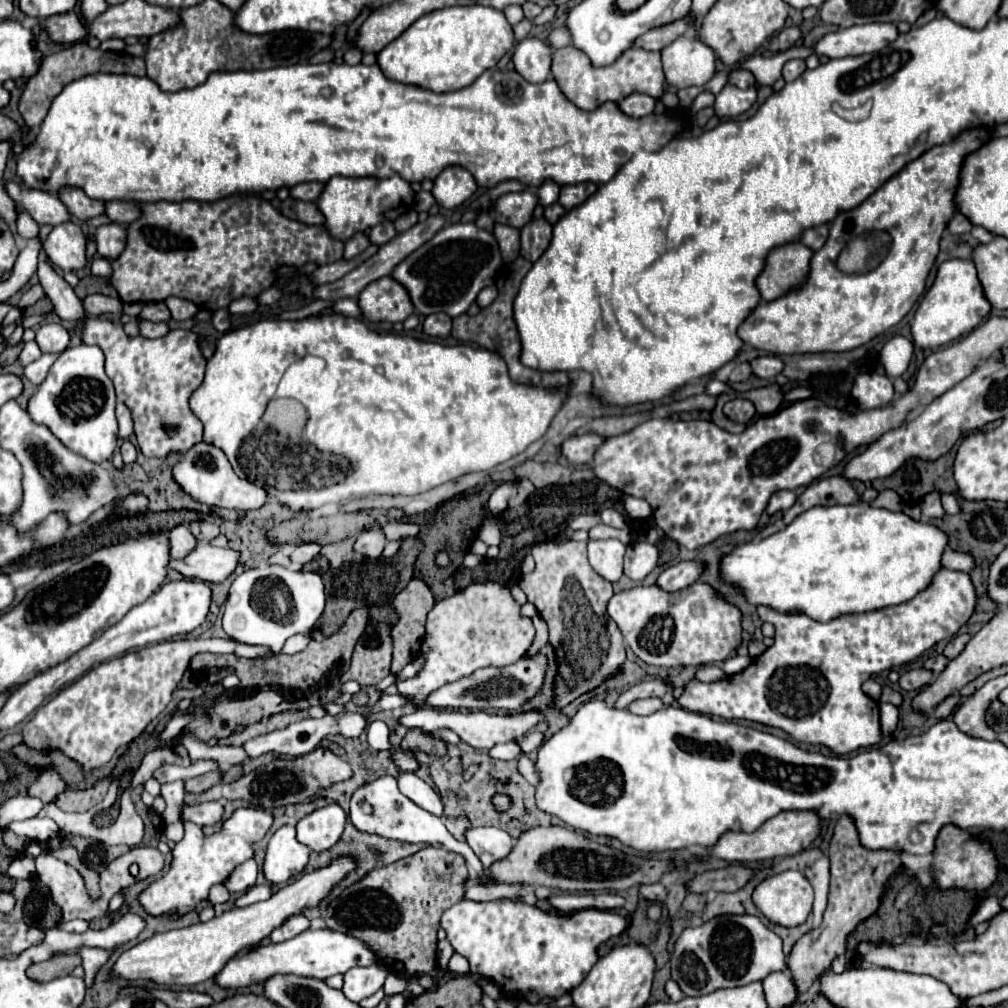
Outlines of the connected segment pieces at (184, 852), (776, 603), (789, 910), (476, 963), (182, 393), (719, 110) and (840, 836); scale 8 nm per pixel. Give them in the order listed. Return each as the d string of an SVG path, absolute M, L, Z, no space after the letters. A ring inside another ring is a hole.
M255 807L235 809L229 819L223 819L221 831L210 836L203 835L201 827L195 827L193 823L185 823L185 837L171 849L173 861L169 865L169 871L161 879L153 881L147 889L143 889L141 895L137 897L141 907L145 909L147 915L153 917L161 917L161 915L183 917L185 913L197 909L197 905L203 899L207 899L209 889L213 885L227 881L227 877L233 873L237 865L253 857L251 845L255 841L261 841L271 825L273 825L271 811L255 809Z
M859 503L859 505L833 505L833 507L813 507L805 513L801 513L791 525L787 525L783 531L775 533L775 535L769 535L765 539L759 539L759 541L749 541L749 543L743 543L739 547L735 547L731 553L723 555L721 557L721 563L719 563L719 577L723 583L729 583L733 587L739 589L739 593L747 599L747 603L759 607L759 605L765 605L773 611L779 611L779 613L805 613L809 615L811 619L815 621L833 621L841 615L849 615L849 613L867 613L867 611L875 611L875 609L883 609L883 607L889 607L889 605L899 605L899 603L905 603L909 599L913 599L921 589L925 589L933 575L941 569L941 555L943 555L943 549L947 545L947 535L933 527L931 523L923 523L923 521L913 521L909 519L905 513L893 513L893 511L887 511L887 509L873 509L869 507L867 503Z
M783 871L753 889L753 903L771 923L797 927L811 913L813 887L799 871Z
M461 899L443 913L441 927L447 931L447 941L453 945L455 953L463 955L469 961L471 973L479 973L481 977L491 979L507 997L523 995L527 1001L535 1003L545 995L561 997L575 989L585 979L589 969L597 963L597 945L611 939L613 935L619 935L627 927L627 921L617 913L599 909L583 909L573 915L557 915L543 913L541 909L525 903L475 903Z
M107 319L83 321L83 343L97 345L105 355L105 371L135 421L135 435L145 457L167 457L171 451L185 453L201 441L203 425L189 407L191 393L203 383L205 359L199 351L199 335L187 329L171 329L165 337L127 337L121 325Z
M725 85L721 89L721 93L715 97L715 115L719 117L737 117L745 111L749 111L753 107L753 103L757 101L757 89L749 87L749 89L737 89L735 85Z
M847 815L839 817L827 855L831 859L831 891L823 923L821 927L811 929L807 935L803 935L789 955L789 969L799 991L807 991L817 981L817 977L831 967L831 961L847 951L847 935L857 927L857 923L877 911L887 879L901 865L897 851L869 851L861 847L855 823Z

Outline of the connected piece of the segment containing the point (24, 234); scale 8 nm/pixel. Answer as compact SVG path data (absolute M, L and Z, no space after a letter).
M17 205L17 221L15 221L15 231L21 239L33 239L39 235L39 225L35 219L21 207Z

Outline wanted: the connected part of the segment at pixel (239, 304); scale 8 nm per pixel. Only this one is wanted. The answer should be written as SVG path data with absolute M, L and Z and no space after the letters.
M241 297L241 299L237 299L237 301L233 301L229 305L229 311L231 313L251 313L255 309L257 309L257 303L251 297Z

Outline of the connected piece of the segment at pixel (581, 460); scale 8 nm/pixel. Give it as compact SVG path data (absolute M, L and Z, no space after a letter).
M583 433L583 435L571 435L559 443L559 453L567 459L569 465L591 465L593 457L597 453L597 445L601 445L605 437L597 433Z

